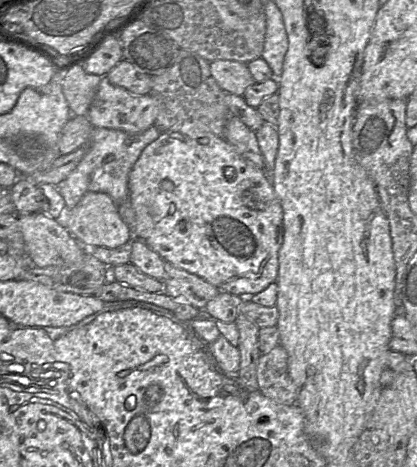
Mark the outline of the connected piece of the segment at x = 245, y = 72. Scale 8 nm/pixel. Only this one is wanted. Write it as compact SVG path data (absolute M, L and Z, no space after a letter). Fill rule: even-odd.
M212 61L210 72L225 93L243 96L247 87L255 83L247 64L239 61Z

